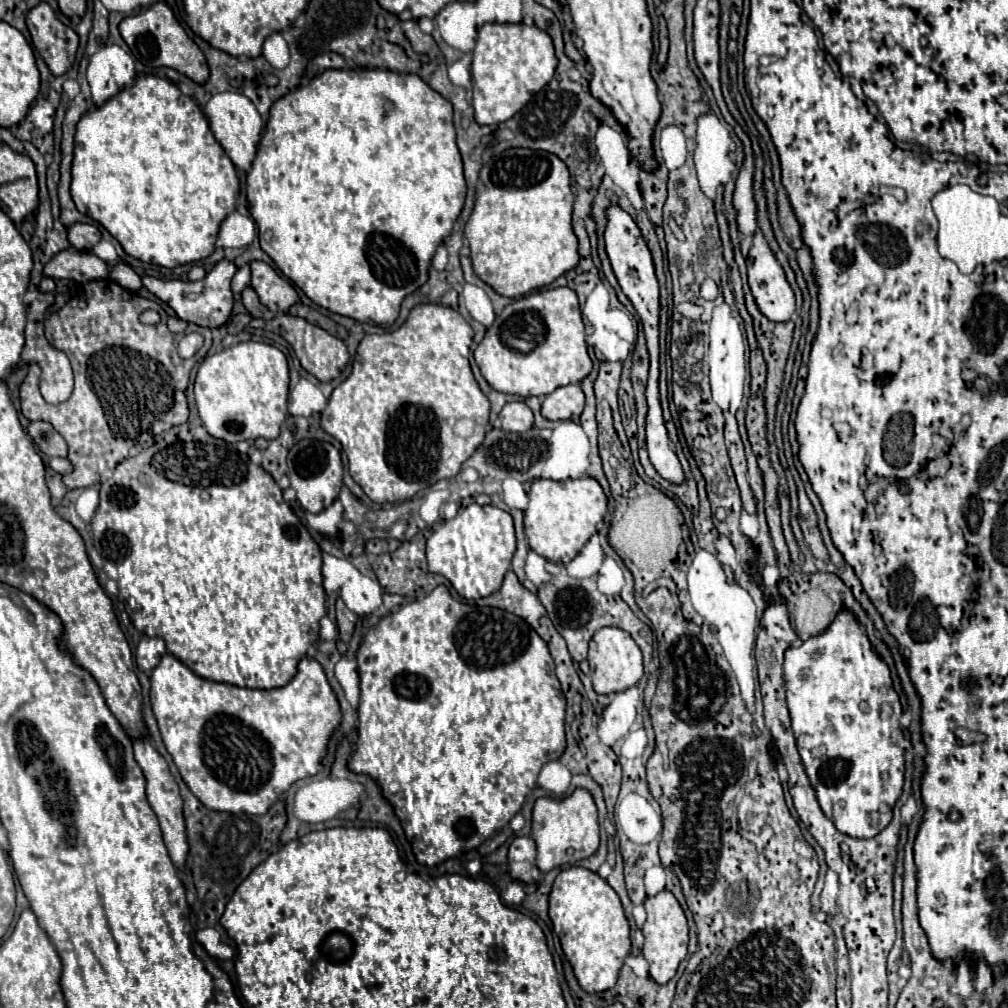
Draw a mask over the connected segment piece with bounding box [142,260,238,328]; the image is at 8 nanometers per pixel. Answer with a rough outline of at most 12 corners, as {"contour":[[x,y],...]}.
{"contour":[[220,260],[202,280],[142,284],[180,320],[206,328],[230,320],[230,280]]}

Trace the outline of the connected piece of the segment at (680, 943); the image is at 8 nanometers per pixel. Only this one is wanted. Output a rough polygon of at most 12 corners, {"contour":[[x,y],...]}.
{"contour":[[670,890],[648,896],[642,954],[666,984],[688,948],[686,916]]}

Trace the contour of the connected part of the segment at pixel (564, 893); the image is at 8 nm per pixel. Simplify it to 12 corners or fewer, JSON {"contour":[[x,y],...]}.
{"contour":[[562,870],[550,920],[582,990],[610,990],[630,952],[612,886]]}

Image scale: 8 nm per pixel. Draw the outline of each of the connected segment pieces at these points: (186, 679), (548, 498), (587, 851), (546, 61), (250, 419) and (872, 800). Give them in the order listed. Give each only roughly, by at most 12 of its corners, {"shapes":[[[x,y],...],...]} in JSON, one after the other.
{"shapes":[[[310,656],[250,690],[152,670],[152,710],[194,796],[266,814],[322,770],[342,720]],[[594,478],[528,490],[530,548],[568,564],[598,530],[608,498]],[[588,790],[538,798],[536,866],[592,856],[600,844]],[[484,24],[472,52],[478,124],[502,124],[544,88],[552,38]],[[252,340],[200,362],[198,416],[226,442],[272,440],[286,356]],[[852,610],[784,652],[798,754],[842,834],[904,788],[902,704]]]}

